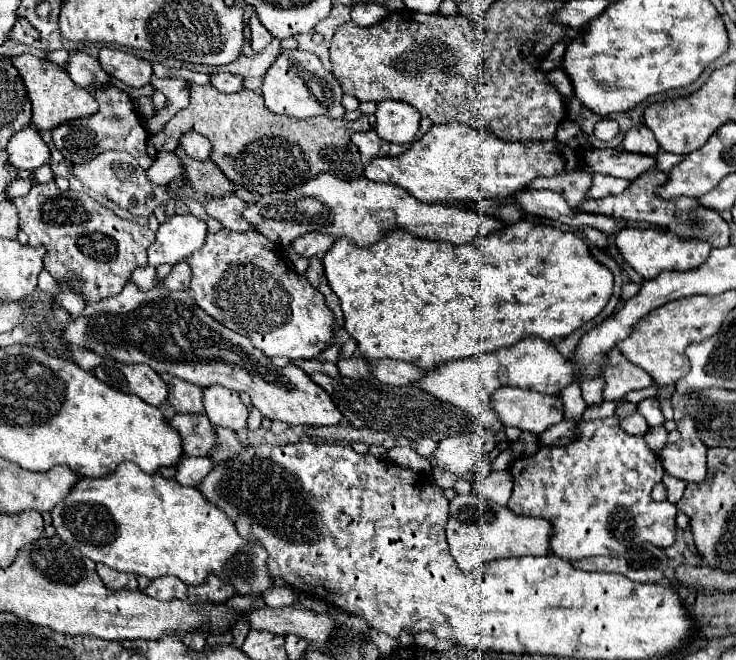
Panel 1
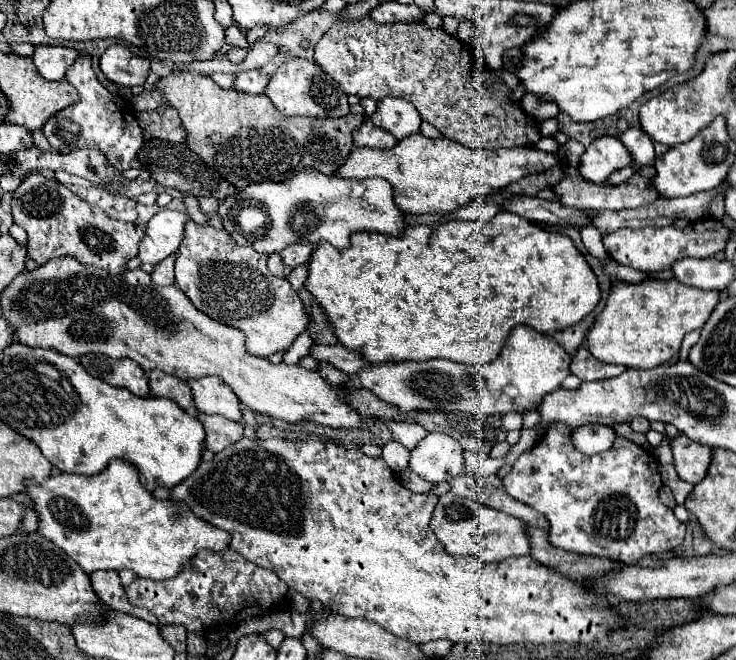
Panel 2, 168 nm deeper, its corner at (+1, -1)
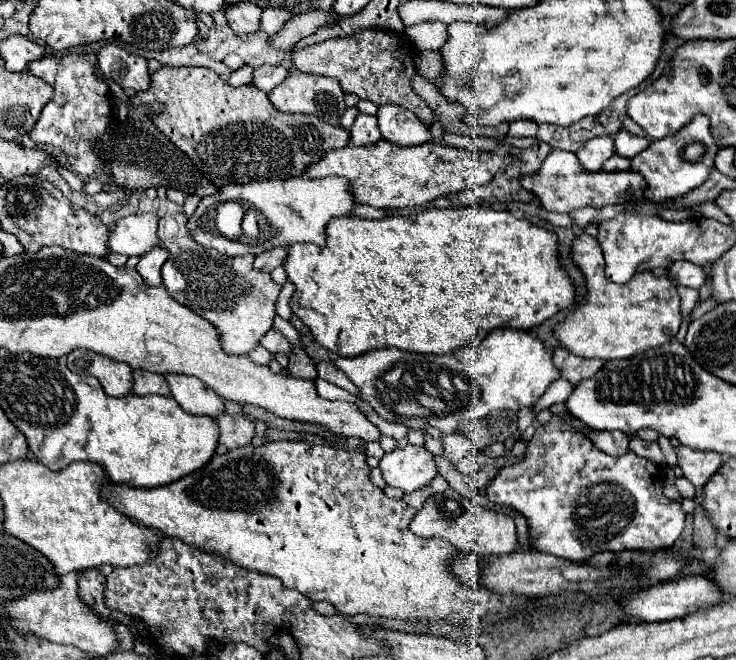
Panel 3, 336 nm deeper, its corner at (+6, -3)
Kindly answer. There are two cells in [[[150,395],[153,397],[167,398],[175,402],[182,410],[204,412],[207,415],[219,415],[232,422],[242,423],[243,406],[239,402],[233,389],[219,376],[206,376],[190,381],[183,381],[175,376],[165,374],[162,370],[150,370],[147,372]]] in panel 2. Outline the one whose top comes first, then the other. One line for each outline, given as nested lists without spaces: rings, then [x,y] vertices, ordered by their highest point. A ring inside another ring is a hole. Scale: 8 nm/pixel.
[[[157,369],[148,371],[147,375],[152,397],[167,398],[175,402],[176,406],[182,407],[182,410],[193,412],[193,393],[188,386],[188,381],[175,378]]]
[[[206,376],[188,381],[193,393],[194,410],[219,415],[242,423],[243,406],[233,389],[219,376]]]

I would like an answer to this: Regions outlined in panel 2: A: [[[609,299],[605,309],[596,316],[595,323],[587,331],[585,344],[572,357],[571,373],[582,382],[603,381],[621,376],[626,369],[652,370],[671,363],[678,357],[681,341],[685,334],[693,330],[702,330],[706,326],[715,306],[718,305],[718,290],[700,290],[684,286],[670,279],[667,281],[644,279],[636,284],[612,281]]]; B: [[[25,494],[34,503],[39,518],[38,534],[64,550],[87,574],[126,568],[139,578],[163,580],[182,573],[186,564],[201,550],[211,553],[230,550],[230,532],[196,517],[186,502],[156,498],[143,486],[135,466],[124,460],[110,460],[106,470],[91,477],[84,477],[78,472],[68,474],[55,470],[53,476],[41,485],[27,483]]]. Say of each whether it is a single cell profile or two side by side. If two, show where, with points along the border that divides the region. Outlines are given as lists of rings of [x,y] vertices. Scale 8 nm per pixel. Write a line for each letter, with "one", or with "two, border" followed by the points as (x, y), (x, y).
A: two, border (585, 344), (585, 347), (601, 361), (622, 365), (626, 368)
B: one

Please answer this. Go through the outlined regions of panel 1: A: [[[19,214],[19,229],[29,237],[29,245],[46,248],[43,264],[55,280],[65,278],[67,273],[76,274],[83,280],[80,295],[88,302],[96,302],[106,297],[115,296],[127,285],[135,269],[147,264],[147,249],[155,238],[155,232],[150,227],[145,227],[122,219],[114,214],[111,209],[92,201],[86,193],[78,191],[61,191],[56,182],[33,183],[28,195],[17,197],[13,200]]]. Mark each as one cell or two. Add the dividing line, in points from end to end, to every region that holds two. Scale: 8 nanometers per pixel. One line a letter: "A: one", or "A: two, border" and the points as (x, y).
A: one

